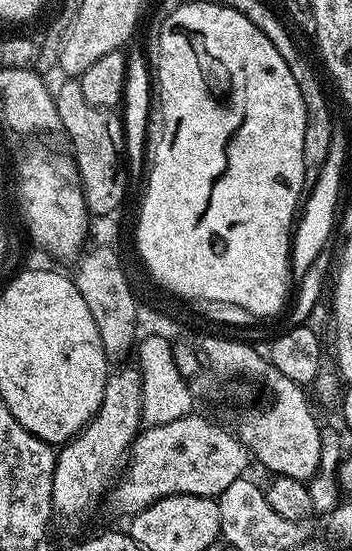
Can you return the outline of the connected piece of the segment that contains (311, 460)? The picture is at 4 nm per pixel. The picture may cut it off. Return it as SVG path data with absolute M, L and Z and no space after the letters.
M302 387L297 391L282 391L282 403L278 403L278 415L274 415L274 423L266 423L266 427L258 427L266 443L262 443L262 448L256 453L256 459L271 471L271 476L295 479L309 484L310 480L318 474L318 468L321 465L321 445L324 442L324 436L318 432L318 425L308 409L306 395L307 392Z

